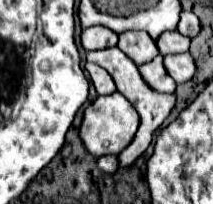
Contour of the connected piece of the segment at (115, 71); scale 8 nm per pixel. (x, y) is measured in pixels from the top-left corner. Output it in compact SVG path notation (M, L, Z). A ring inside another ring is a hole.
M109 47L109 49L101 49L101 51L89 51L87 53L87 61L93 61L97 65L101 65L115 81L117 85L117 91L127 99L131 101L131 105L135 107L135 111L139 113L139 129L133 137L133 141L117 155L117 161L119 161L119 167L127 167L131 165L137 157L141 157L145 153L145 149L151 145L151 139L153 139L153 133L163 125L163 121L169 117L171 109L175 107L175 95L165 95L165 93L155 93L153 89L147 89L145 81L141 81L139 77L139 71L137 71L137 65L119 49L119 47Z

